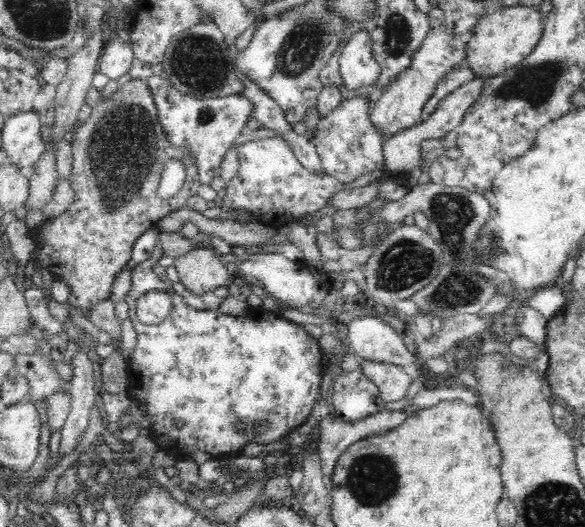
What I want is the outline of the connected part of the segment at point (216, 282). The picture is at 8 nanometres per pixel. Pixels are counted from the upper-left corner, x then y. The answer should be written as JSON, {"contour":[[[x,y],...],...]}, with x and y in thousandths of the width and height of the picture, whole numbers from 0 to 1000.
{"contour":[[[337,471],[326,482],[318,482],[303,490],[299,495],[299,509],[304,516],[308,535],[332,556],[344,560],[344,556],[362,552],[364,548],[388,543],[391,514],[385,507],[385,490],[356,471]]]}

